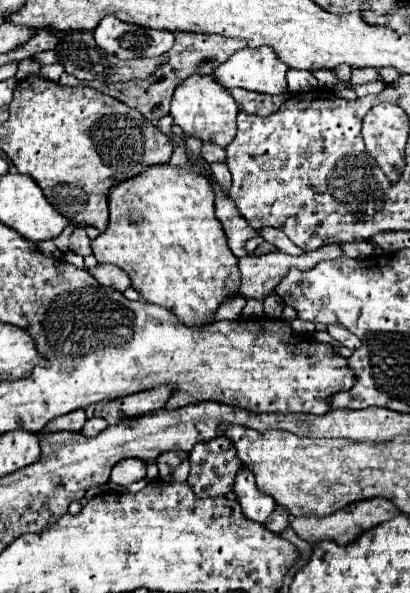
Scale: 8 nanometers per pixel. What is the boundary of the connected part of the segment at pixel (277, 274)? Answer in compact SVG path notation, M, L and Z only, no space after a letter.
M329 244L323 246L315 252L303 252L301 256L289 256L285 252L271 252L263 256L247 254L245 258L239 260L239 270L241 270L241 288L239 296L251 300L263 300L271 290L275 290L277 282L281 282L283 274L291 268L299 270L311 270L311 266L329 260L329 258L341 258L343 250L341 246Z

